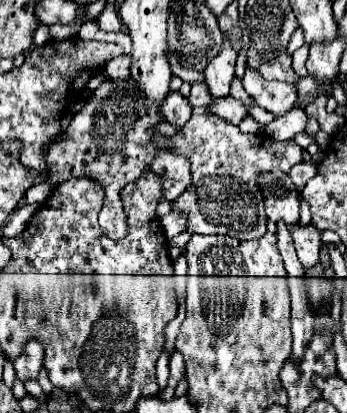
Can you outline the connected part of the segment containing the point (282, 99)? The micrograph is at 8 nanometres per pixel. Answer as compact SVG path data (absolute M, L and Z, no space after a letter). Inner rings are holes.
M246 69L242 83L244 83L246 93L260 107L264 107L266 111L270 111L274 115L284 115L298 101L296 85L284 83L284 81L268 81L254 69Z

